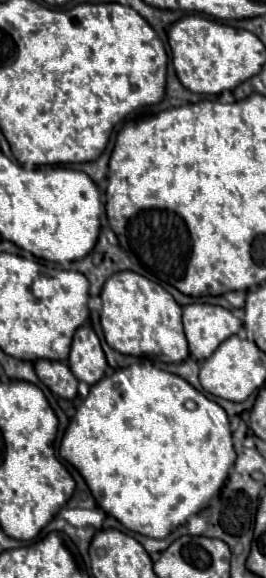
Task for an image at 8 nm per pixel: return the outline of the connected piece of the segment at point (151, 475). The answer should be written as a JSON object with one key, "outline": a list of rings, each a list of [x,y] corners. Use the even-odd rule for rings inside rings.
{"outline":[[[146,358],[126,368],[115,370],[111,375],[105,376],[101,382],[91,386],[89,396],[77,408],[77,414],[71,420],[67,432],[65,432],[63,440],[61,440],[59,454],[61,454],[61,458],[65,458],[69,464],[73,464],[79,470],[79,474],[85,478],[87,486],[89,486],[89,490],[91,490],[91,494],[97,500],[101,510],[105,510],[109,516],[117,518],[125,528],[129,528],[133,532],[139,532],[143,536],[149,536],[149,538],[165,538],[165,536],[169,536],[177,526],[185,524],[189,516],[193,516],[193,514],[201,512],[203,508],[207,508],[211,498],[223,486],[223,482],[225,482],[225,478],[229,474],[229,468],[235,464],[235,458],[237,458],[225,410],[217,402],[213,402],[213,400],[205,398],[201,392],[197,392],[187,380],[183,380],[183,378],[179,378],[175,374],[169,374],[165,370],[159,370],[152,361]]]}

